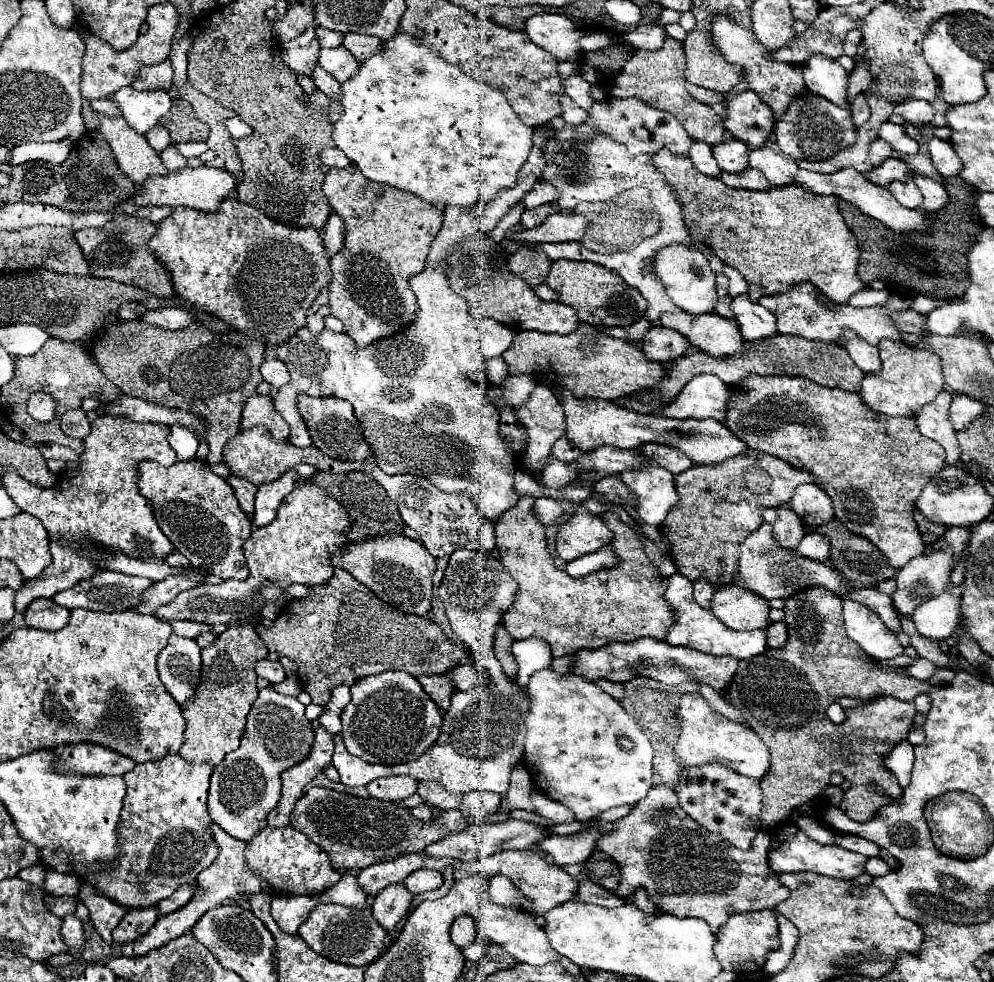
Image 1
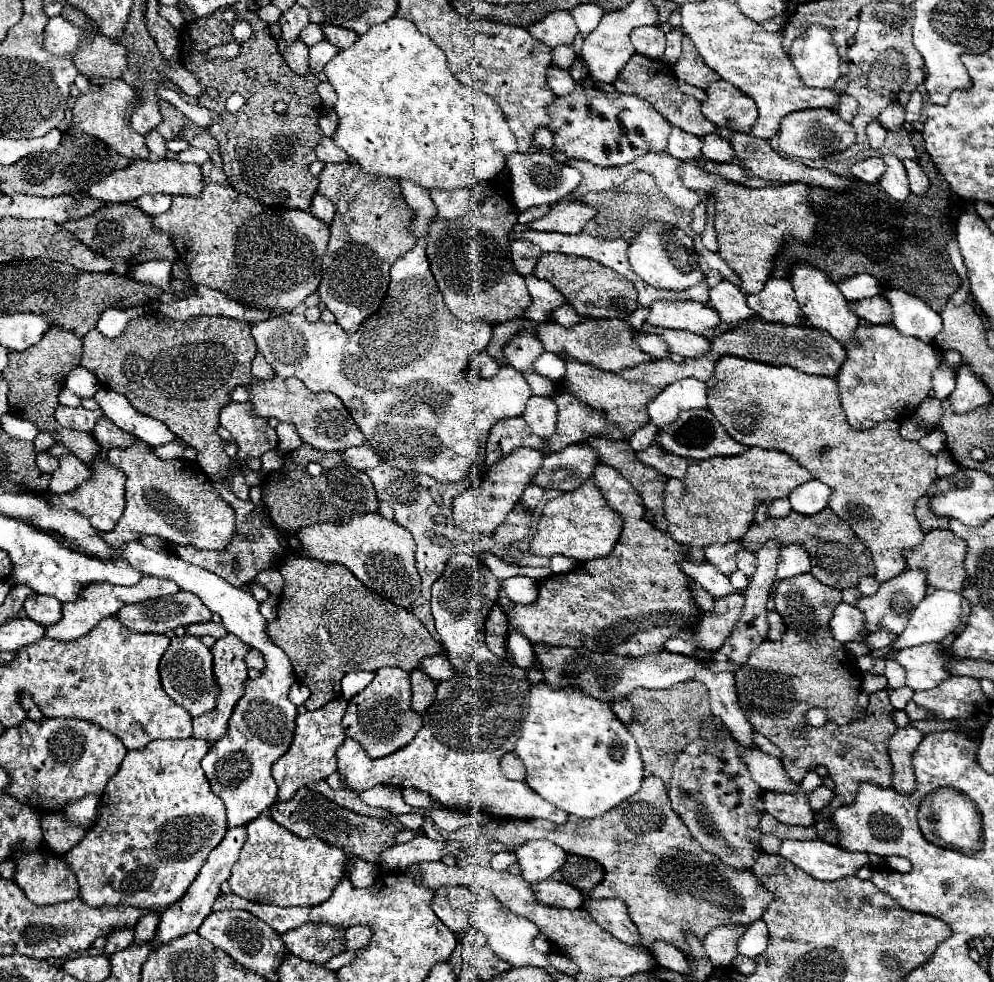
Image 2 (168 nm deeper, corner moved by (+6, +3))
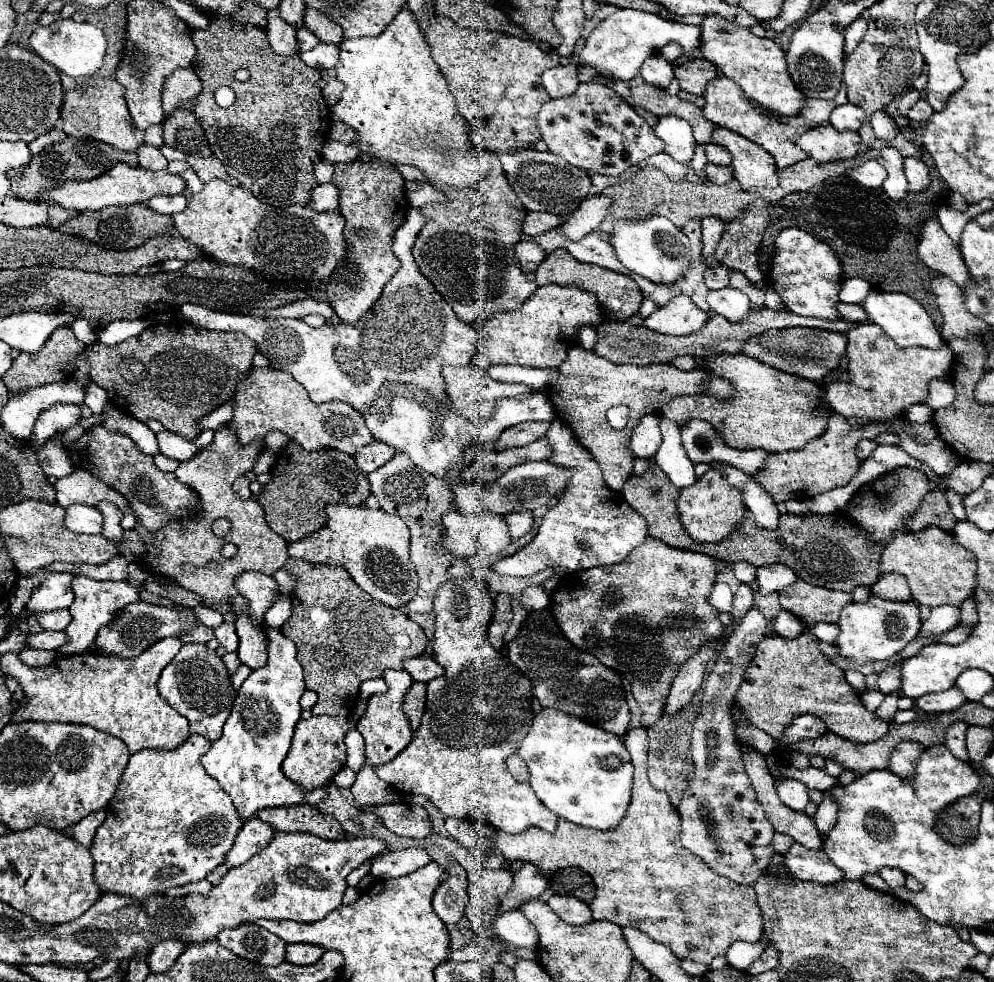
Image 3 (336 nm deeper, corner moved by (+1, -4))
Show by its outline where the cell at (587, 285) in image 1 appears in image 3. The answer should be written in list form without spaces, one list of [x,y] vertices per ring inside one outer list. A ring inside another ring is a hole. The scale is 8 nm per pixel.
[[[555,250],[553,254],[549,254],[539,264],[539,268],[535,272],[535,282],[539,286],[543,286],[543,284],[577,286],[577,288],[581,288],[585,292],[595,294],[601,310],[605,312],[605,316],[609,320],[627,320],[627,318],[635,316],[639,312],[639,308],[641,308],[641,302],[643,302],[643,294],[641,294],[639,286],[635,284],[635,280],[631,276],[617,274],[617,272],[611,272],[611,270],[595,266],[595,264],[581,264],[575,258],[571,258],[565,250]]]

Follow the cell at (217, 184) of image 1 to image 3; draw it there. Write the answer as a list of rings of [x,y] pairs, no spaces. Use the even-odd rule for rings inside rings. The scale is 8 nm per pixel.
[[[115,164],[109,172],[105,172],[99,178],[93,180],[83,180],[83,182],[65,182],[63,186],[45,192],[41,196],[41,200],[49,202],[49,204],[61,204],[65,208],[73,208],[73,210],[99,210],[99,208],[107,208],[107,206],[131,206],[131,204],[141,204],[151,200],[157,194],[185,194],[187,184],[183,178],[177,174],[171,174],[166,170],[150,171],[143,168],[127,166],[127,164]]]

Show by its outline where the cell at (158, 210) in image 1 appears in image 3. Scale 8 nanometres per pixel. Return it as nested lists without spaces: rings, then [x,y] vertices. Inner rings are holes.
[[[181,194],[179,196],[155,196],[147,202],[147,206],[151,210],[155,210],[157,214],[169,214],[171,216],[171,214],[177,214],[177,212],[185,210],[187,200]]]

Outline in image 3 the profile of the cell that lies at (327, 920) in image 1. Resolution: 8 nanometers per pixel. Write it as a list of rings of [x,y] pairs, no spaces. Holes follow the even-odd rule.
[[[287,944],[287,958],[285,960],[291,964],[309,966],[309,964],[317,962],[323,954],[325,954],[325,950],[315,944]]]

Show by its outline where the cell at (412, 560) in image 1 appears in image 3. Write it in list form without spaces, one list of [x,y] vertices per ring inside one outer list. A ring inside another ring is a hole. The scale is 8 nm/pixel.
[[[327,506],[327,524],[303,540],[291,542],[289,556],[313,564],[343,566],[375,600],[391,608],[401,608],[415,596],[419,582],[409,558],[409,542],[411,534],[399,516],[367,506]]]

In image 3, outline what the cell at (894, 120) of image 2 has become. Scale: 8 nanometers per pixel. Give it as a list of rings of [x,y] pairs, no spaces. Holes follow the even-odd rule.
[[[909,90],[905,92],[903,96],[899,96],[897,100],[893,100],[885,112],[891,116],[891,118],[899,118],[899,116],[907,116],[907,112],[911,110],[911,106],[921,98],[921,94],[917,90]]]

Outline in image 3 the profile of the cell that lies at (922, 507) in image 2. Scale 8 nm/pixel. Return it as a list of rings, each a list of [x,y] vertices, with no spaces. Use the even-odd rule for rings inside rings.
[[[931,490],[919,510],[909,518],[909,528],[913,532],[925,530],[929,526],[937,526],[945,532],[951,532],[955,526],[955,516],[951,514],[951,508],[945,500],[945,494],[941,490]]]

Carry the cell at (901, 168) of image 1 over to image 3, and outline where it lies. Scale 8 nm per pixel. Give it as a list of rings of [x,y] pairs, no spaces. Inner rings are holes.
[[[869,160],[869,162],[849,170],[849,176],[865,188],[879,188],[887,176],[887,170],[877,160]]]

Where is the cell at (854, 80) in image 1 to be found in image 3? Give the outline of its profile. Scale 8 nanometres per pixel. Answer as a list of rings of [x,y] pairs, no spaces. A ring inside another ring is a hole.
[[[705,16],[699,36],[699,52],[705,60],[713,62],[717,70],[741,86],[747,98],[761,104],[765,110],[787,118],[797,116],[805,108],[805,94],[795,86],[791,74],[787,72],[785,52],[771,40],[755,36],[749,28],[725,20],[723,16]]]

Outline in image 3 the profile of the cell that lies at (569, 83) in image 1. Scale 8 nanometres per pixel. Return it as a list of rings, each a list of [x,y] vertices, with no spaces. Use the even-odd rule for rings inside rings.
[[[581,37],[575,46],[575,52],[571,56],[571,62],[565,66],[555,66],[551,70],[543,72],[543,86],[549,92],[551,98],[565,98],[575,94],[579,80],[577,80],[577,64],[579,64],[580,52],[585,45],[585,39]]]

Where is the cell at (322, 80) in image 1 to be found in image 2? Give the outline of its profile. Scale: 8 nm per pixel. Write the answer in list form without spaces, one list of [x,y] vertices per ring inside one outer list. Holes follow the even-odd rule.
[[[278,39],[276,45],[292,71],[296,71],[298,75],[308,73],[308,53],[306,53],[308,47],[306,47],[306,43],[302,43],[300,39],[296,39],[294,43],[288,43],[286,39]]]

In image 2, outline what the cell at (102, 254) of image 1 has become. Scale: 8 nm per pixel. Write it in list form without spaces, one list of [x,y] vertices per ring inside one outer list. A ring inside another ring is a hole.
[[[114,203],[114,205],[104,205],[100,211],[86,215],[78,221],[66,221],[64,227],[74,233],[82,243],[86,243],[92,251],[98,255],[110,257],[110,259],[132,259],[132,265],[114,265],[114,273],[126,275],[134,265],[152,261],[152,259],[168,259],[176,261],[178,253],[172,245],[172,239],[168,233],[162,233],[154,229],[152,217],[140,211],[134,203]]]

